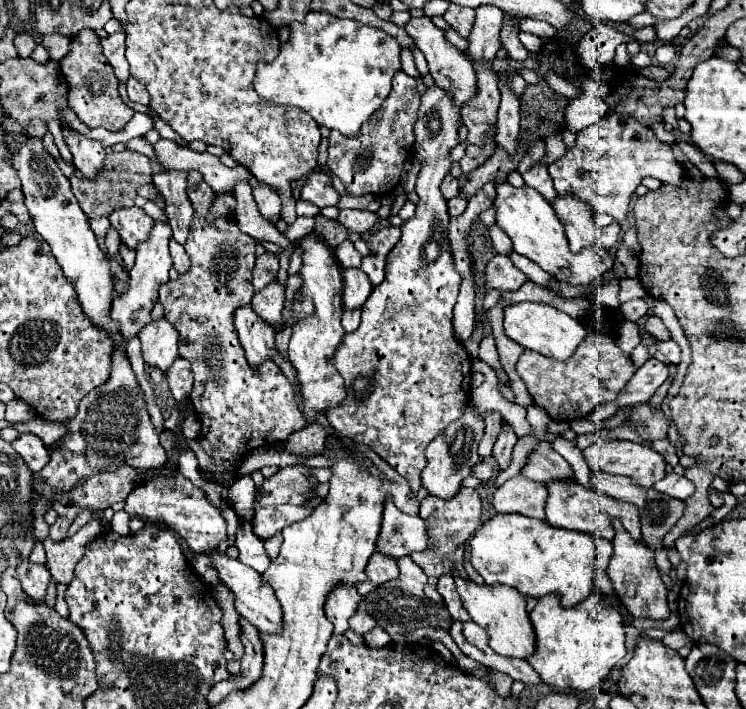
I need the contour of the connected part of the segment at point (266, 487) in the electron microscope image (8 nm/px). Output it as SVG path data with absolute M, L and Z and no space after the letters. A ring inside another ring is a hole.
M295 464L279 468L271 478L263 480L263 486L257 490L257 506L279 506L279 504L307 504L317 496L319 480L311 474L313 468Z

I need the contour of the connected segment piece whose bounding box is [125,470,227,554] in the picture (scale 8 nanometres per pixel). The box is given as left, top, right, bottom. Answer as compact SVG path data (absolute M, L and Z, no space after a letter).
M171 470L171 474L153 476L145 484L137 486L125 500L125 512L129 516L137 516L169 528L171 532L179 534L197 554L211 554L211 550L215 550L223 540L227 540L227 522L223 518L221 508L213 506L207 500L207 494L197 488L189 478L185 478L179 470Z

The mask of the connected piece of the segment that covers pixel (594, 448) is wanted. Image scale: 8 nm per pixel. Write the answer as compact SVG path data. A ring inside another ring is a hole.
M607 440L591 444L583 456L591 470L623 474L635 478L635 482L647 488L665 476L667 466L665 458L657 454L649 444L631 440Z

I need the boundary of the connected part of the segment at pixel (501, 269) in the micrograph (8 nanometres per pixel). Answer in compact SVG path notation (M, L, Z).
M495 254L489 260L487 270L485 270L485 278L487 278L485 288L497 288L501 292L519 290L523 286L523 282L527 280L527 276L513 266L509 256L501 256L501 254Z

